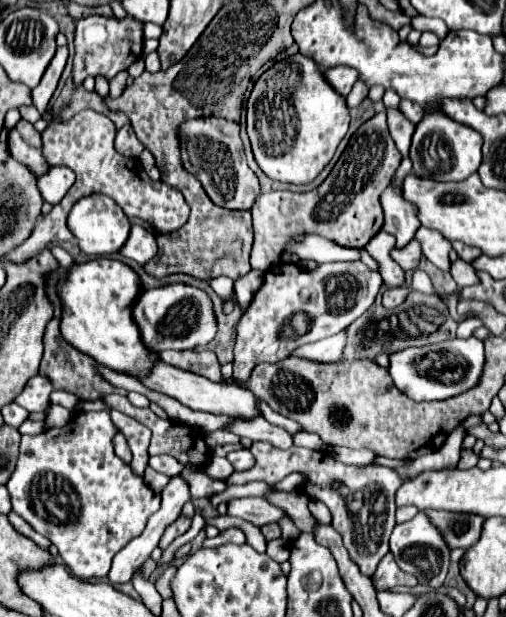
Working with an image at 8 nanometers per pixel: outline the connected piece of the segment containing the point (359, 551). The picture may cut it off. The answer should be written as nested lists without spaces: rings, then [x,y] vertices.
[[[253,443],[249,449],[255,455],[255,465],[247,471],[233,471],[227,485],[265,481],[269,485],[279,483],[285,475],[299,471],[307,477],[305,493],[311,499],[323,501],[331,511],[331,525],[343,535],[343,545],[357,567],[371,577],[381,557],[389,551],[389,535],[395,527],[395,491],[403,483],[389,467],[355,467],[335,461],[329,453],[311,451],[305,447],[277,449],[269,443]]]

